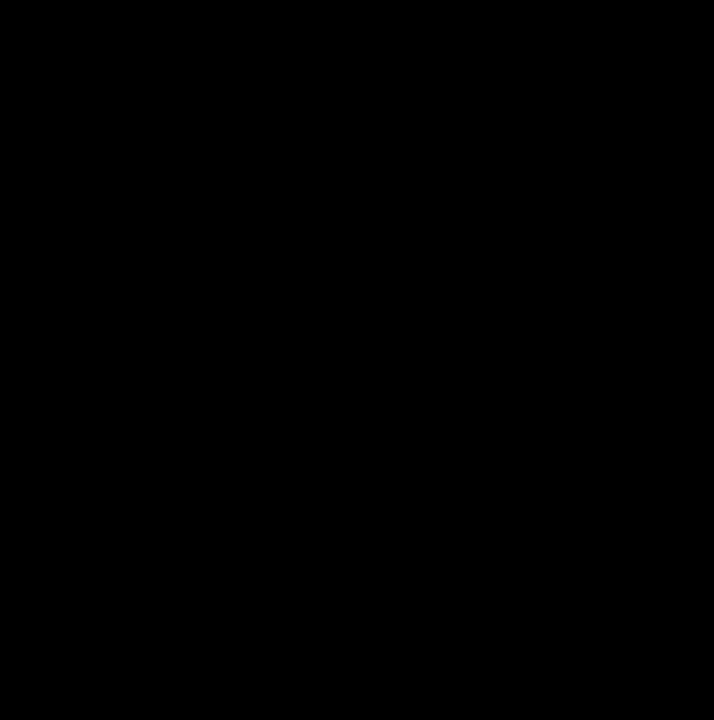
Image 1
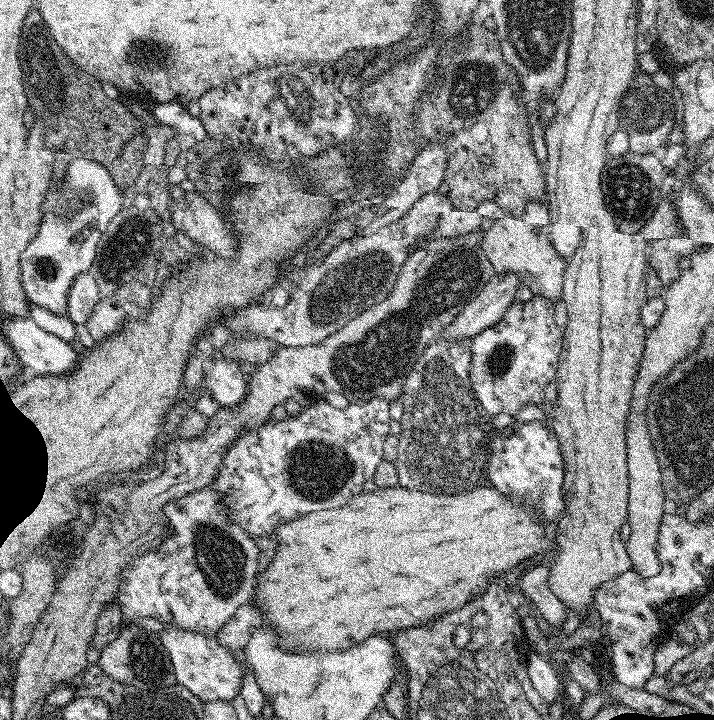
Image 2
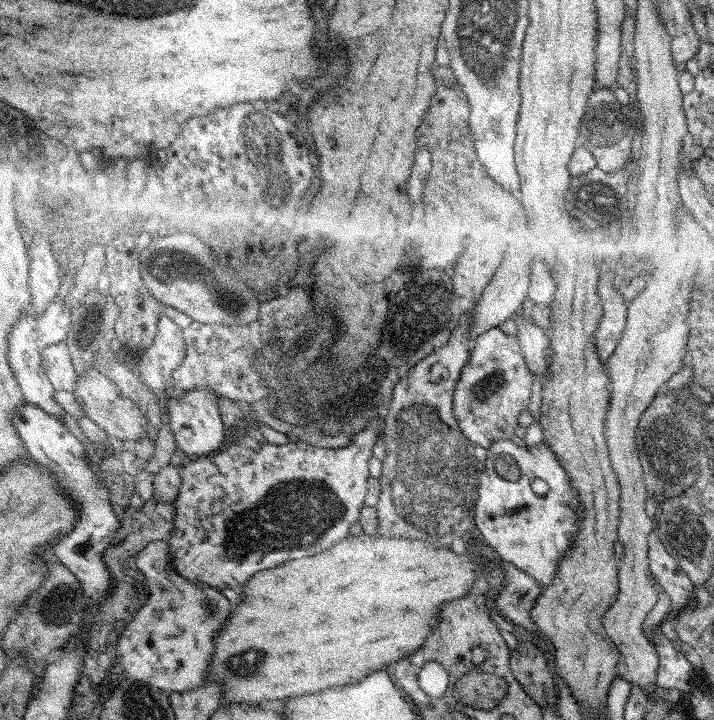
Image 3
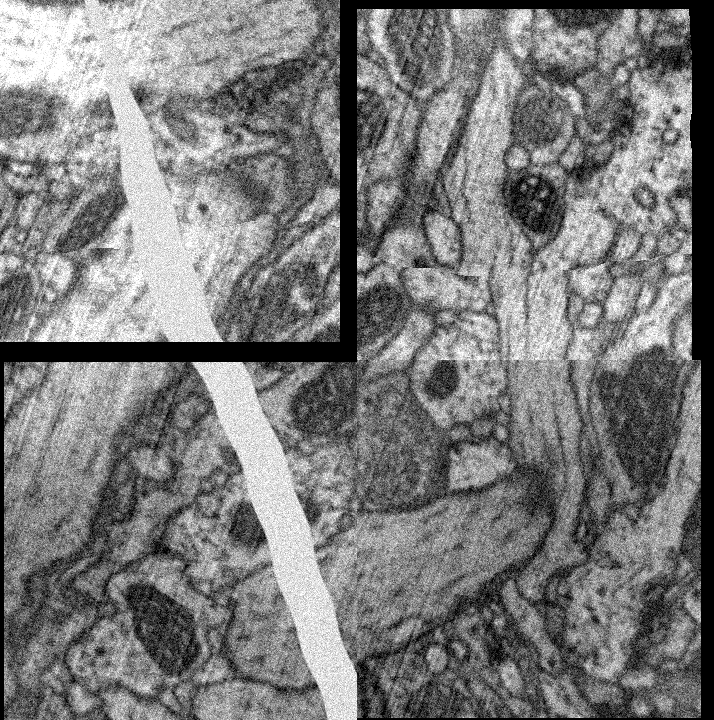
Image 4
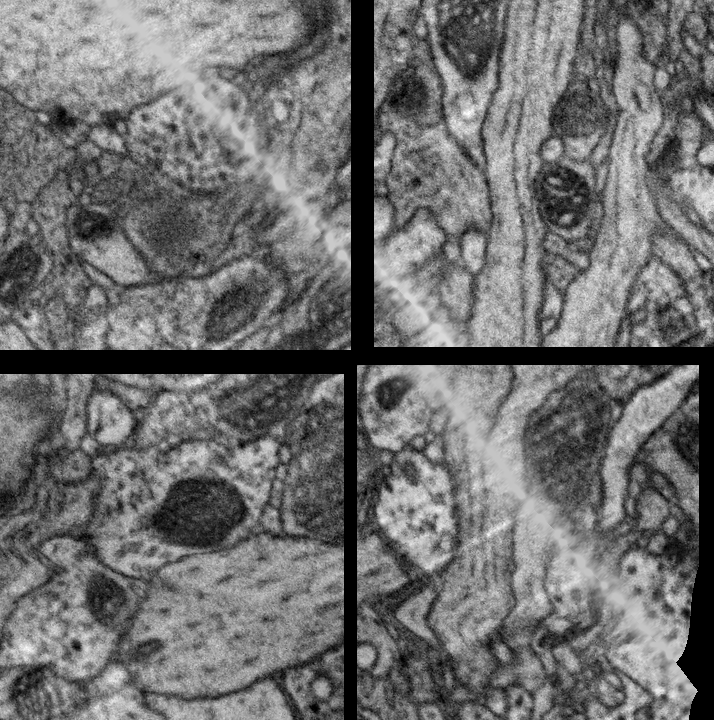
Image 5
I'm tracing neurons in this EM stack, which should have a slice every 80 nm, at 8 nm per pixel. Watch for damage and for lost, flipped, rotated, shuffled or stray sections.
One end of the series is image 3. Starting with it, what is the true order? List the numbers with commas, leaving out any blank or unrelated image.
3, 5, 2, 4

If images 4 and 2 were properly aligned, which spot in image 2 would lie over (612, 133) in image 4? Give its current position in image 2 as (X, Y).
(713, 137)

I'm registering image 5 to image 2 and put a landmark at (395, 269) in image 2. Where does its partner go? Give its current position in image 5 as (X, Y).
(290, 288)

